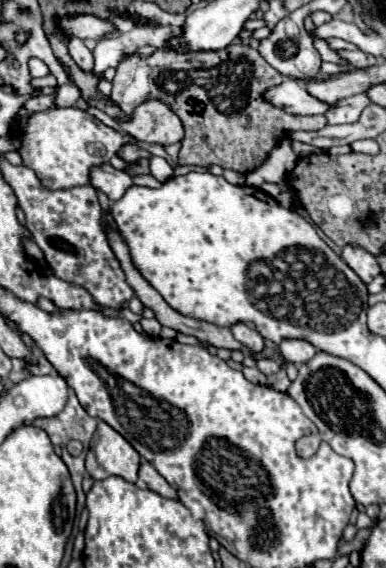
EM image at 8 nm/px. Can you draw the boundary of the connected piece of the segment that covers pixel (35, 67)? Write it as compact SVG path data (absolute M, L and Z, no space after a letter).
M31 57L29 59L29 73L31 73L31 77L45 77L45 75L49 75L49 69L41 59Z

